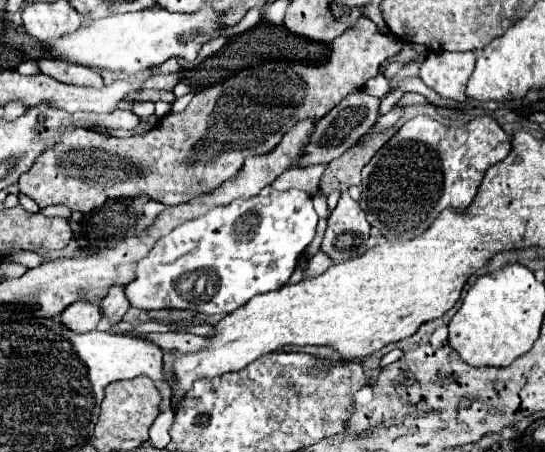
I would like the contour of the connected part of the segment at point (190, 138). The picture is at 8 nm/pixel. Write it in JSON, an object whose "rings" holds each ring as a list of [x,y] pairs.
{"rings":[[[359,17],[357,23],[355,23],[351,29],[347,29],[343,35],[339,35],[339,37],[333,41],[333,57],[331,57],[329,63],[323,63],[323,65],[303,65],[303,63],[291,63],[291,61],[273,61],[273,63],[265,63],[265,65],[259,65],[259,67],[243,69],[243,71],[239,71],[237,75],[229,77],[229,79],[223,81],[223,83],[217,83],[217,85],[211,85],[211,87],[201,89],[181,113],[169,113],[169,115],[161,117],[159,125],[157,125],[155,129],[151,129],[149,133],[145,133],[145,135],[107,137],[107,135],[101,133],[101,131],[71,129],[71,127],[67,129],[67,127],[63,127],[63,129],[61,129],[59,141],[57,141],[51,149],[45,149],[45,151],[39,155],[39,159],[35,161],[35,165],[33,165],[27,173],[23,173],[23,175],[19,177],[19,183],[17,183],[17,185],[19,185],[19,191],[25,193],[27,197],[31,197],[41,209],[47,207],[47,205],[65,205],[65,207],[69,207],[71,211],[79,211],[79,213],[91,213],[95,207],[103,205],[107,199],[113,199],[113,197],[139,197],[139,195],[149,195],[151,199],[161,201],[161,203],[165,203],[165,205],[189,203],[189,201],[193,201],[193,199],[199,197],[199,195],[205,195],[205,193],[215,191],[221,183],[225,183],[225,181],[229,181],[231,177],[235,177],[235,175],[241,171],[241,167],[243,167],[243,163],[245,163],[247,157],[255,157],[255,155],[263,155],[263,153],[273,151],[275,145],[279,145],[279,141],[283,139],[283,135],[285,135],[287,131],[291,131],[299,121],[303,121],[303,119],[321,119],[321,117],[323,117],[325,113],[329,113],[343,97],[347,97],[349,93],[355,93],[355,91],[363,89],[365,81],[377,75],[379,65],[381,65],[385,59],[397,55],[401,49],[403,49],[403,41],[399,41],[397,37],[389,37],[389,35],[379,33],[377,25],[375,25],[371,19]]]}

